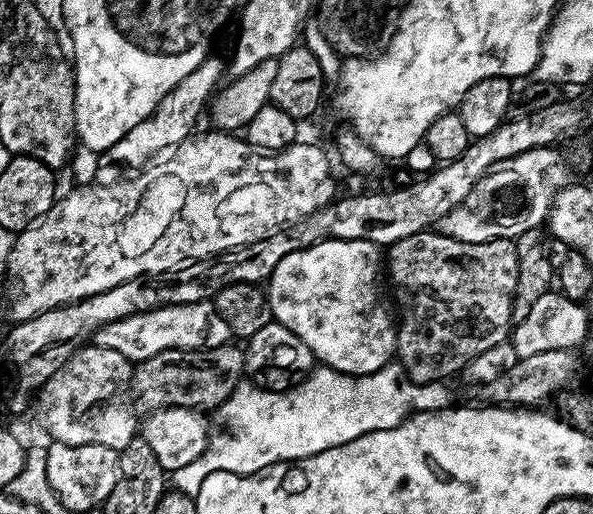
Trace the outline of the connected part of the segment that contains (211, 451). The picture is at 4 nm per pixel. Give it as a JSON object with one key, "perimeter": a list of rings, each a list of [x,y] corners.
{"perimeter":[[[398,361],[383,365],[379,371],[365,373],[333,371],[330,367],[322,365],[311,371],[304,382],[285,389],[267,389],[262,385],[246,386],[239,386],[238,390],[217,408],[216,415],[230,426],[230,431],[224,432],[223,435],[211,434],[209,445],[204,449],[204,453],[200,453],[200,457],[196,457],[196,461],[192,461],[192,465],[184,465],[184,469],[172,472],[173,490],[194,497],[197,496],[200,485],[204,477],[208,477],[208,473],[223,471],[237,475],[255,475],[260,469],[273,463],[312,457],[316,453],[324,453],[324,449],[344,445],[364,433],[392,429],[417,412],[439,411],[445,407],[455,406],[456,403],[453,389],[446,387],[450,385],[442,381],[415,383]]]}

